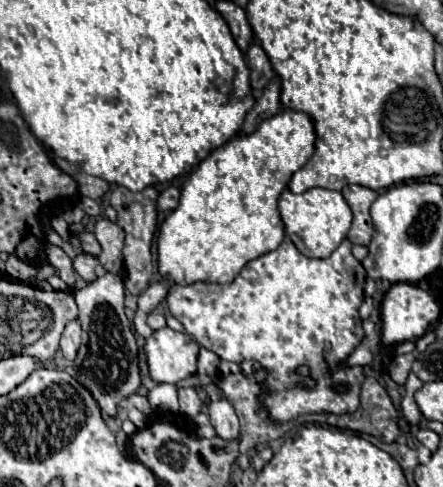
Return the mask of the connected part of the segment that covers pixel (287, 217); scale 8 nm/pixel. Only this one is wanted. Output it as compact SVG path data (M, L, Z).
M290 189L282 191L278 199L278 211L284 223L286 235L292 239L296 249L306 257L324 259L346 239L346 233L352 223L352 211L344 197L338 191L328 189L308 189L300 195L294 195Z

